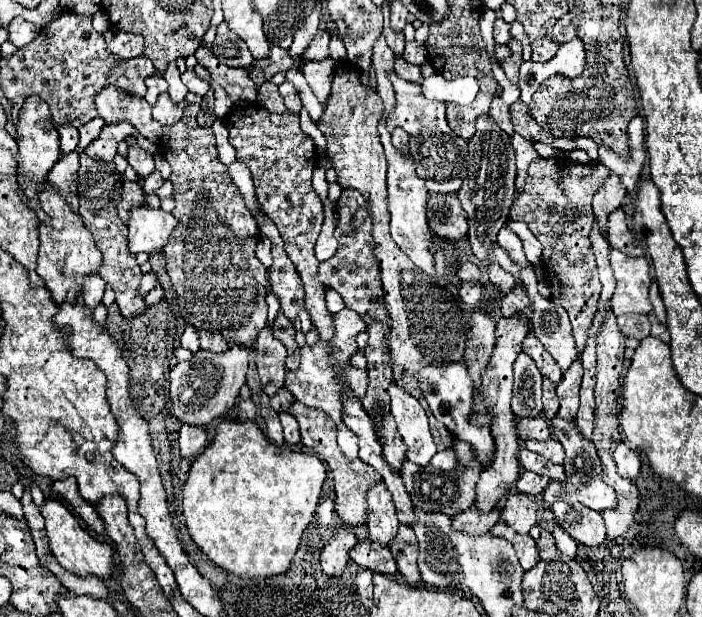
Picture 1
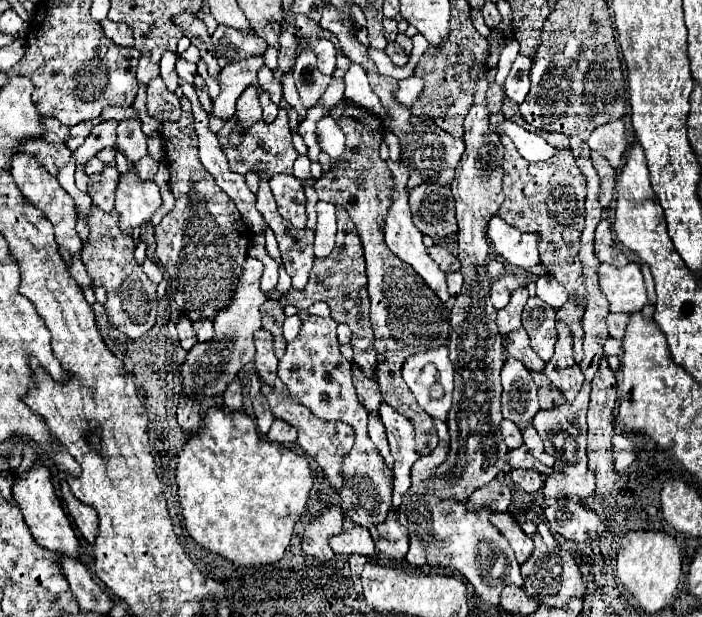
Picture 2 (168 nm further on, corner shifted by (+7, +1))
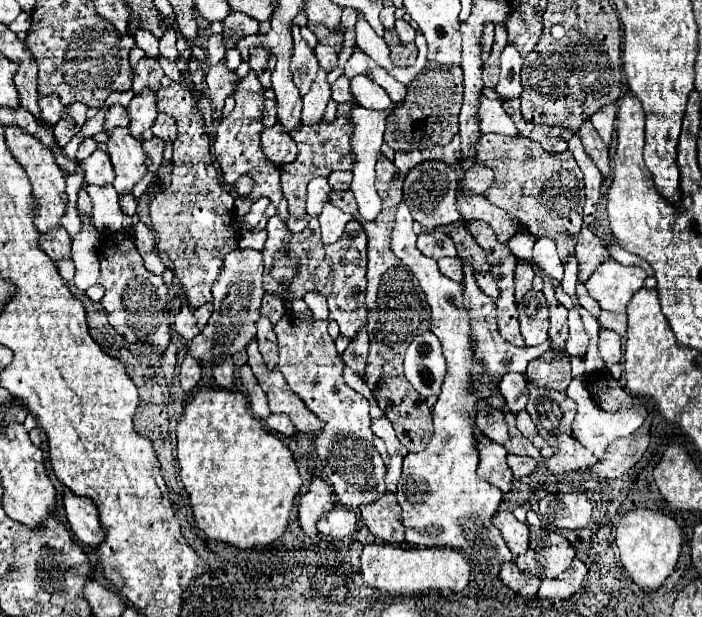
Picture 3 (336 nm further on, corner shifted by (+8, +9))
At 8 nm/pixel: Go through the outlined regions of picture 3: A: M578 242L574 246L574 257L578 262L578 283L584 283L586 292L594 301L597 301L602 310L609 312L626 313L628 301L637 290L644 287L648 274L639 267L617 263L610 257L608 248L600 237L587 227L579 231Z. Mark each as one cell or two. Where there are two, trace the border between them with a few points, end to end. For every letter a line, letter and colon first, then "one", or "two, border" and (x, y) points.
A: two, border (609, 257), (594, 270), (583, 282)

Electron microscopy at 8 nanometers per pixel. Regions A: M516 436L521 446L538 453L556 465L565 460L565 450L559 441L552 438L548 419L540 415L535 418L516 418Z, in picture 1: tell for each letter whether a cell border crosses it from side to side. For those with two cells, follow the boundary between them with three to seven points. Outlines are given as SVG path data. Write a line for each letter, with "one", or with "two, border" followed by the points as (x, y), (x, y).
A: two, border (551, 438), (541, 440), (527, 439), (521, 445)

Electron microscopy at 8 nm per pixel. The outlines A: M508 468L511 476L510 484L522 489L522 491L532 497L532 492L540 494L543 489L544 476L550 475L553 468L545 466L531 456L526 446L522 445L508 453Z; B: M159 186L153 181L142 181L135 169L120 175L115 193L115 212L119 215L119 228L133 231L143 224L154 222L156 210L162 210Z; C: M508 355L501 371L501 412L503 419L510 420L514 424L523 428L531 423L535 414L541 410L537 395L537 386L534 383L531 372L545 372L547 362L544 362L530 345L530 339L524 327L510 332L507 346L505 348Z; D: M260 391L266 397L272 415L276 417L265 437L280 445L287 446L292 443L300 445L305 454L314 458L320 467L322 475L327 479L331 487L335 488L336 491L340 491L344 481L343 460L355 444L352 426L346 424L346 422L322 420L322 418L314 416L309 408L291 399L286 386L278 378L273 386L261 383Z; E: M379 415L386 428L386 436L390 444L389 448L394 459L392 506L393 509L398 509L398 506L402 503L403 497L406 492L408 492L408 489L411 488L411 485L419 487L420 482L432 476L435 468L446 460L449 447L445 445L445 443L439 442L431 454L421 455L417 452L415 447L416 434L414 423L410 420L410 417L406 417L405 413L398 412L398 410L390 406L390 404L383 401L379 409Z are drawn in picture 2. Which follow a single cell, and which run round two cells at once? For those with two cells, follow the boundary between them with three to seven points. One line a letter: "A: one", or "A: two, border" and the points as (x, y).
A: two, border (510, 469), (534, 469), (544, 475)
B: one
C: two, border (508, 356), (514, 357), (531, 371)
D: two, border (276, 418), (284, 419), (295, 427), (296, 442)
E: two, border (421, 455), (411, 467), (411, 484)

